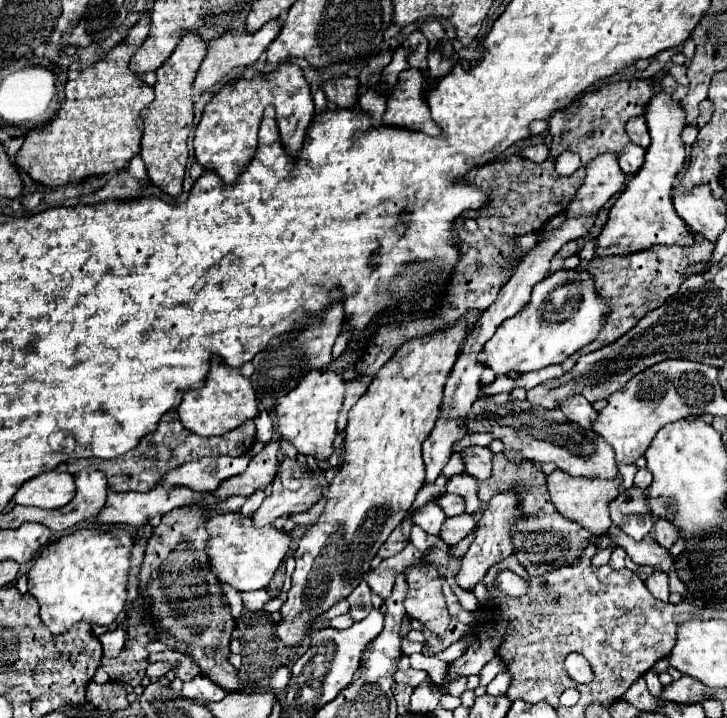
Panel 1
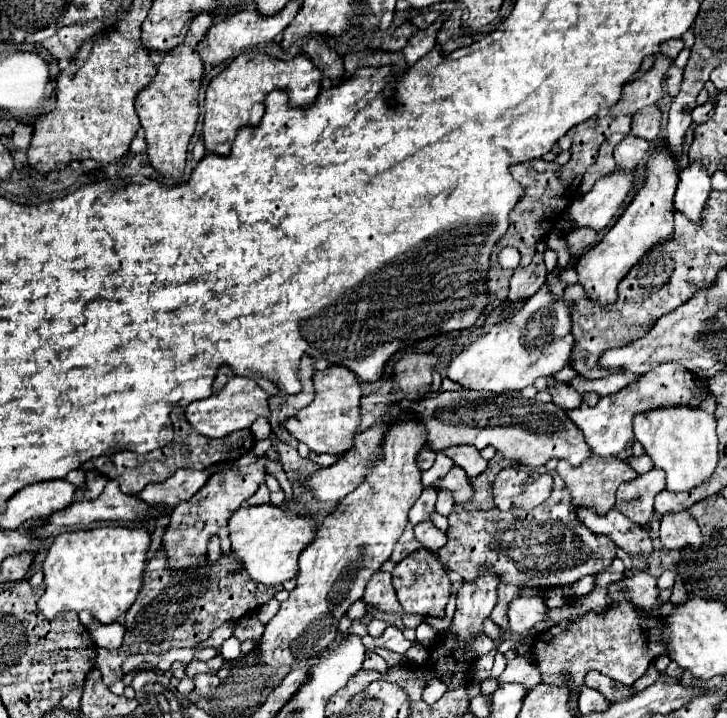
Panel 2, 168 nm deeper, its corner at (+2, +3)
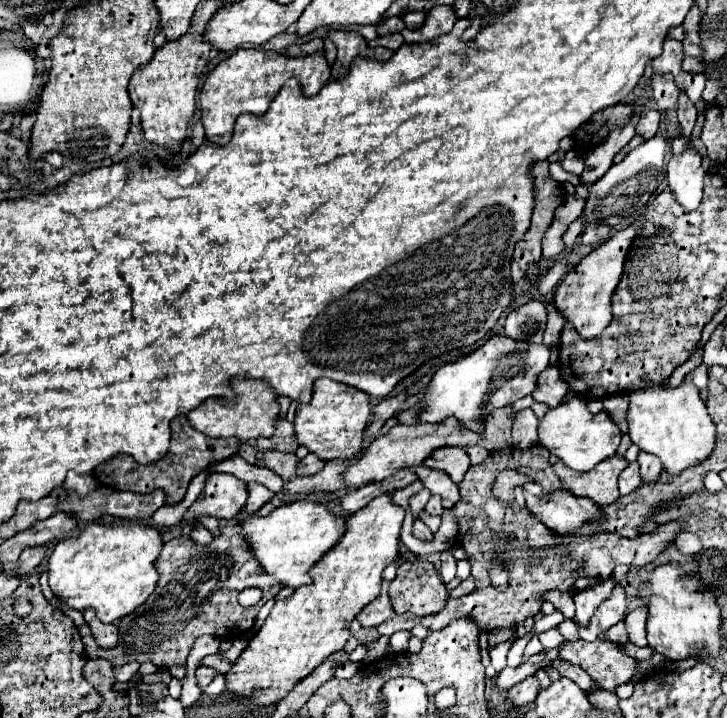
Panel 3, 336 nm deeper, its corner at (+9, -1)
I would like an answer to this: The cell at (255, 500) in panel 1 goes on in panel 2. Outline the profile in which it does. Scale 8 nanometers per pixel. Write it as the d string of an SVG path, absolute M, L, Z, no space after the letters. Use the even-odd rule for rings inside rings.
M260 484L260 488L256 490L254 496L250 496L246 506L260 506L260 504L268 504L268 502L270 502L270 490L266 484Z

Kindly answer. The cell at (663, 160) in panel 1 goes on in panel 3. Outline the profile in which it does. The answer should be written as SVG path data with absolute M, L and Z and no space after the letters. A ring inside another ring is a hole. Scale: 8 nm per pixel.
M635 220L627 228L615 232L613 238L603 242L597 250L593 250L589 256L585 256L573 270L569 270L555 290L555 306L561 310L561 314L579 330L583 338L597 338L607 324L611 322L611 296L621 280L623 264L627 260L629 248L633 240L637 238L637 232L641 230L641 220Z

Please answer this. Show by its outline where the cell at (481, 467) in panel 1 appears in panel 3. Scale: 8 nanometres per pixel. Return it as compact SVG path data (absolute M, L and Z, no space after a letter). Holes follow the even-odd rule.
M439 448L423 462L427 468L445 470L453 482L461 482L465 478L465 472L471 468L469 454L459 448Z

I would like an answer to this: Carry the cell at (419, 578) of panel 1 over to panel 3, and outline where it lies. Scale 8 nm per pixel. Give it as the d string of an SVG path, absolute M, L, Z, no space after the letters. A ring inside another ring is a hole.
M417 558L407 560L397 568L397 576L389 586L389 598L397 614L411 612L429 616L445 608L447 588L435 566Z

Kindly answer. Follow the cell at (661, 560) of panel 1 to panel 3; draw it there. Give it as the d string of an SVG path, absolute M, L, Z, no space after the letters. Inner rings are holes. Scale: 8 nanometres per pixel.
M567 490L545 492L541 498L527 494L527 508L533 512L545 526L555 530L557 534L573 534L585 520L593 520L597 516L597 504L589 498L573 496Z

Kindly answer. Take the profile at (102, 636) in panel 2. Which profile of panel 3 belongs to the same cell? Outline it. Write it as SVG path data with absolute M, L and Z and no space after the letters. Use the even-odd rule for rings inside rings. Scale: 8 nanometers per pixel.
M85 610L83 616L85 616L85 622L91 628L91 634L93 634L97 646L101 646L105 650L115 648L115 644L117 644L117 626L103 626L93 610Z

